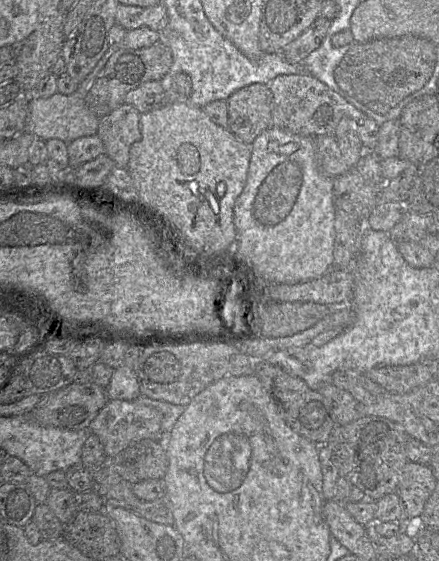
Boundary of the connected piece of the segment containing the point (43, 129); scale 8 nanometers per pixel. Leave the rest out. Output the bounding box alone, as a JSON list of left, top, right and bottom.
[24,91,99,143]

